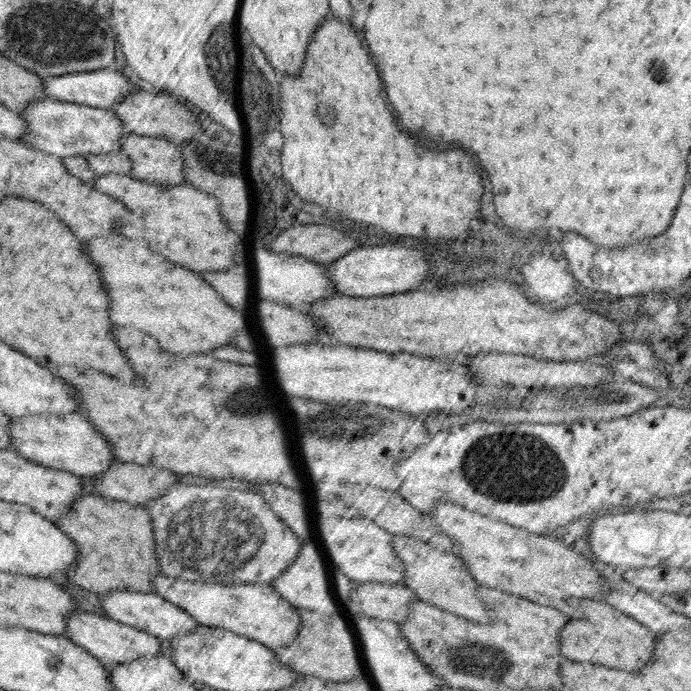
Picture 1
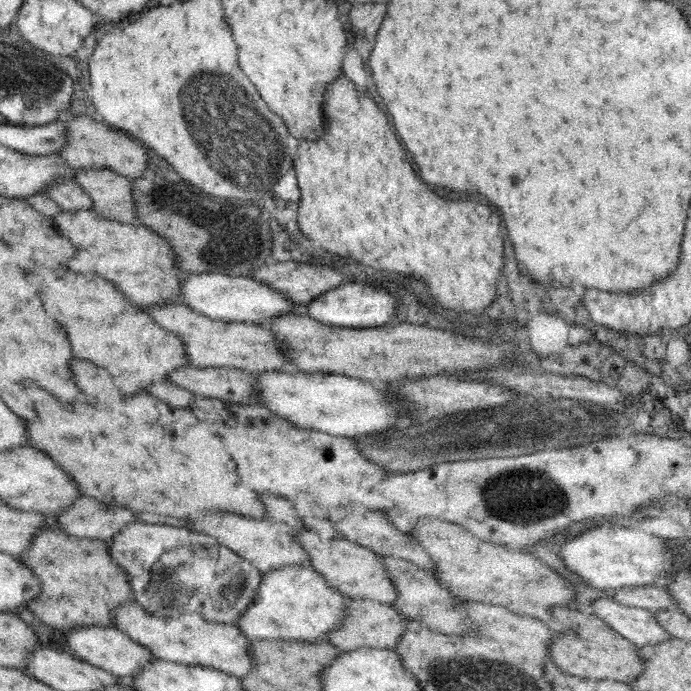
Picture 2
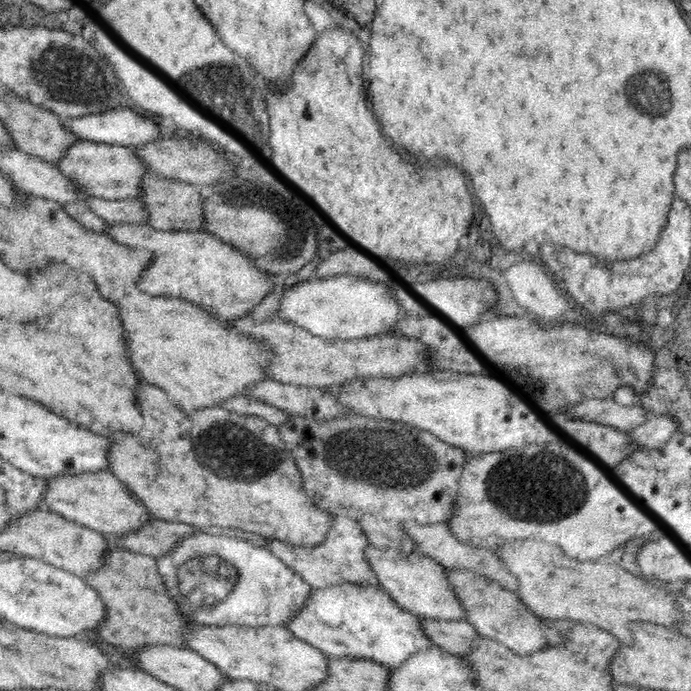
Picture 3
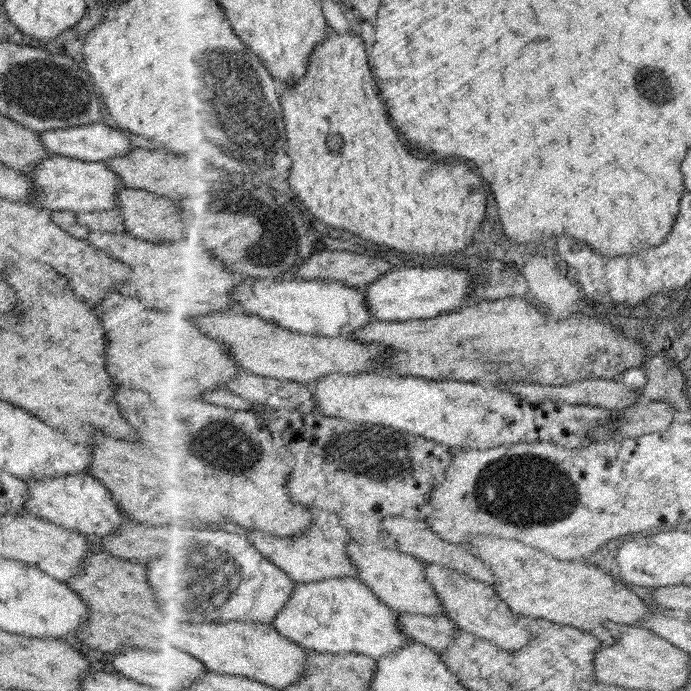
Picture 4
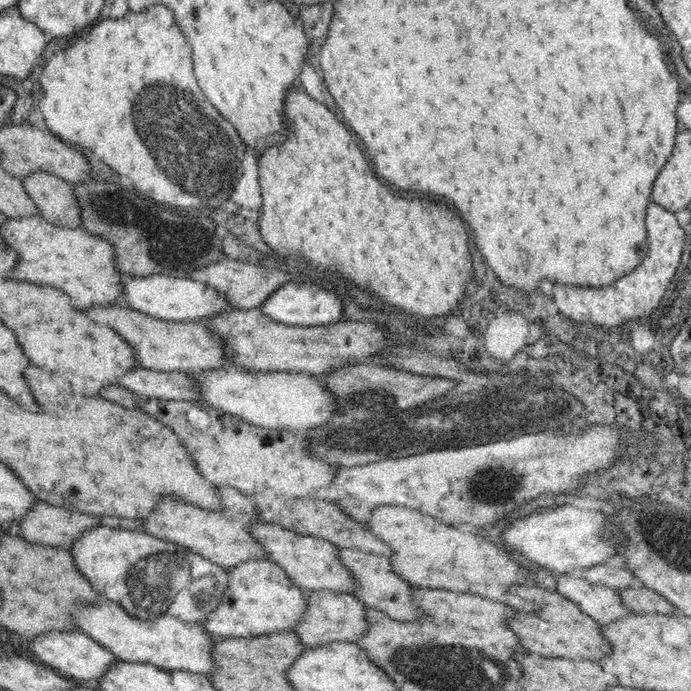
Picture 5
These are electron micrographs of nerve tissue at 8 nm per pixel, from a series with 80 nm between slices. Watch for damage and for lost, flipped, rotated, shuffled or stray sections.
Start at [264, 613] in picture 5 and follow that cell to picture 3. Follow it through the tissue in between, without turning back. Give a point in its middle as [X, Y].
[348, 621]

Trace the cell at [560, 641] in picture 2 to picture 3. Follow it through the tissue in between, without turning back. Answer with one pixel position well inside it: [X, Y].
[661, 658]

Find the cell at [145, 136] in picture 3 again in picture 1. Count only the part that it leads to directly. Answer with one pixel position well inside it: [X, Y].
[98, 90]

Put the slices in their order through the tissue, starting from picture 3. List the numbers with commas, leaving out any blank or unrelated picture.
3, 4, 1, 2, 5

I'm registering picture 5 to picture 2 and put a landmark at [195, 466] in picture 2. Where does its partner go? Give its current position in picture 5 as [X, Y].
[166, 471]

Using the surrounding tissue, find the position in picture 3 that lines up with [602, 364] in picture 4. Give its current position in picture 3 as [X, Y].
[591, 382]

